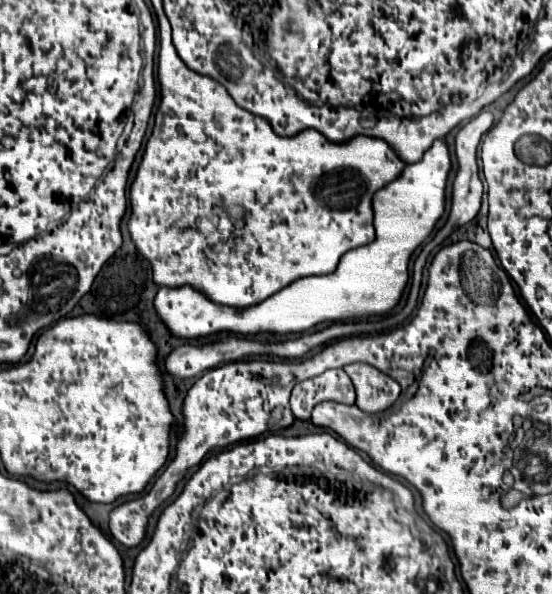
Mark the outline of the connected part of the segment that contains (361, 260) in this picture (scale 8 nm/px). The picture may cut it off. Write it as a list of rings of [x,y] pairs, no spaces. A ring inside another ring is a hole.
[[[444,140],[432,144],[422,160],[406,166],[396,180],[380,188],[372,198],[376,240],[346,252],[338,268],[326,276],[304,276],[266,298],[256,306],[242,310],[222,306],[206,298],[192,286],[160,288],[154,300],[158,316],[178,338],[204,338],[220,332],[230,334],[300,334],[322,322],[340,322],[348,318],[368,318],[392,310],[408,284],[408,262],[412,252],[430,236],[438,218],[444,214],[444,190],[450,172],[450,154]]]

